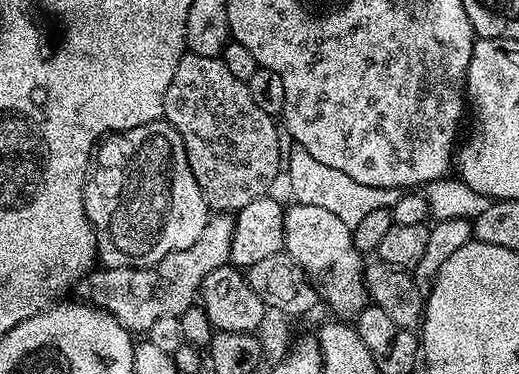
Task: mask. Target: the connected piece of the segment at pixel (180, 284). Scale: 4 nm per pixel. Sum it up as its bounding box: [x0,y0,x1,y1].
[74,212,235,334]

